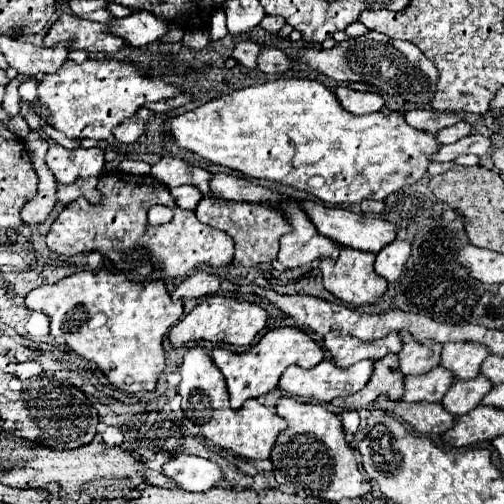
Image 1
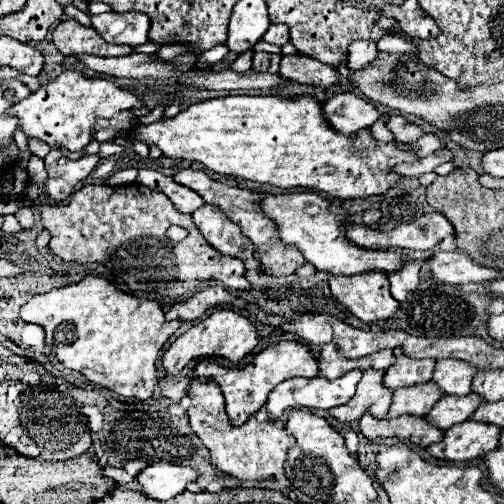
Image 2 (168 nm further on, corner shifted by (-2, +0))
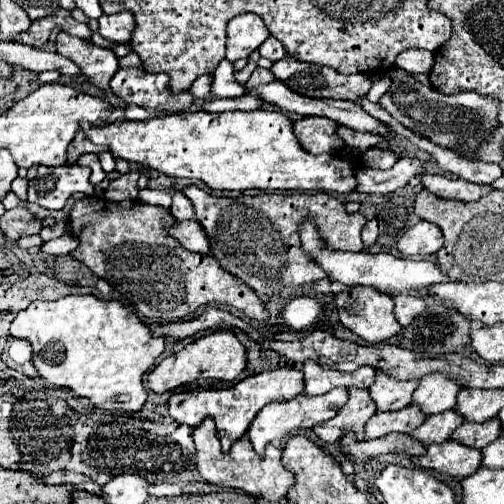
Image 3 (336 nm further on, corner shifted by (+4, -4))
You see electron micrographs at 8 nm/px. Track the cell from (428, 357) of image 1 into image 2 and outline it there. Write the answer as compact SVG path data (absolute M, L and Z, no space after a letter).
M394 351L396 363L386 371L384 385L390 389L416 385L432 379L432 369L436 367L436 359L412 359L404 355L404 351Z

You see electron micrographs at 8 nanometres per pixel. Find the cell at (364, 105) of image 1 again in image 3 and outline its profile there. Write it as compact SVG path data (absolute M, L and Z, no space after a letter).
M304 117L296 121L292 129L300 147L312 155L318 155L334 153L344 147L342 141L338 141L334 127L338 127L338 123L326 121L326 117Z

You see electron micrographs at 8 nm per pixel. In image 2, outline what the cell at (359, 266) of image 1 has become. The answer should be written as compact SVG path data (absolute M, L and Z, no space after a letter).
M364 271L352 277L330 275L328 283L332 295L364 323L388 319L400 305L390 295L386 273L380 271Z

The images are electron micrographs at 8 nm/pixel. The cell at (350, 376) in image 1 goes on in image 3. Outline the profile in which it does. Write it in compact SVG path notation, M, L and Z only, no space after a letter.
M332 389L330 393L324 393L324 395L318 395L318 397L298 395L298 397L294 397L294 401L266 405L266 409L262 409L262 413L258 413L258 417L252 421L252 425L248 429L248 439L254 447L254 451L262 457L268 443L282 441L284 437L290 437L290 435L300 433L304 429L312 429L318 423L332 419L338 413L338 409L346 403L346 393L348 393L346 389Z

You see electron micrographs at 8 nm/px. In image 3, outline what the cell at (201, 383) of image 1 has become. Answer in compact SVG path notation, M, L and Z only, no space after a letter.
M210 417L198 429L194 429L192 435L194 435L194 443L196 443L196 467L204 481L224 487L224 489L240 489L240 491L248 493L250 497L266 499L266 501L280 501L292 489L294 475L286 473L286 469L280 461L282 451L276 449L274 445L268 445L266 455L258 457L250 445L250 441L242 439L242 441L234 443L234 449L230 449L230 453L224 455L220 451L220 441L218 441L218 435L214 429L214 421L210 421Z

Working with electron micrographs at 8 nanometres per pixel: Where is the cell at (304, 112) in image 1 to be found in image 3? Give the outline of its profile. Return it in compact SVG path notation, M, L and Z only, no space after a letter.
M184 111L176 115L146 119L146 121L118 121L110 125L90 125L82 123L80 129L92 143L106 145L114 159L124 159L140 167L156 169L168 177L192 177L206 183L214 191L324 191L324 193L348 193L354 189L356 161L346 161L340 155L320 153L310 155L300 145L292 133L292 121L278 111L232 111L232 113L206 113L206 111Z

